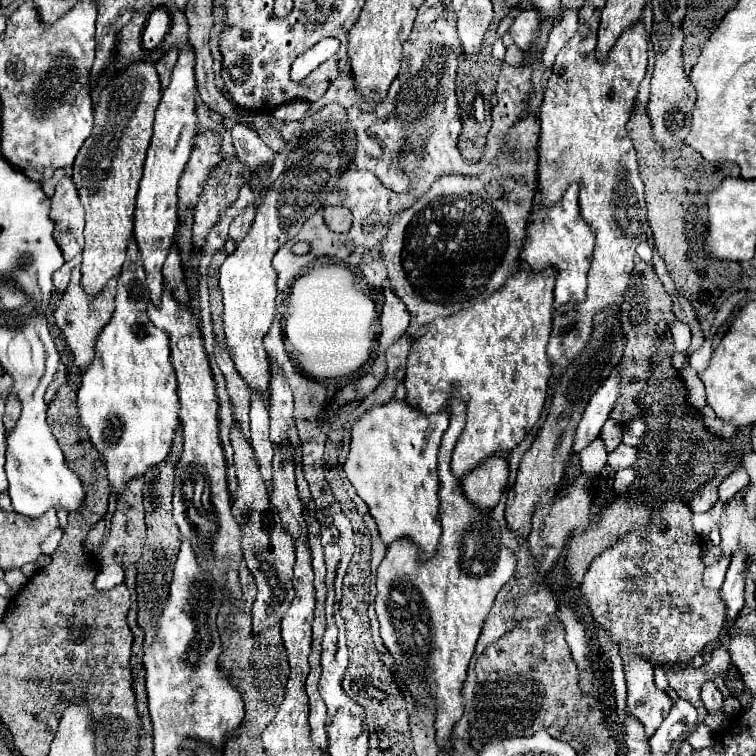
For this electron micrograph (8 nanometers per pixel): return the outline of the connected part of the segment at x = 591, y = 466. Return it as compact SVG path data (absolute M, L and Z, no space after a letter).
M594 439L580 451L580 465L588 473L600 473L606 465L606 447L602 439Z

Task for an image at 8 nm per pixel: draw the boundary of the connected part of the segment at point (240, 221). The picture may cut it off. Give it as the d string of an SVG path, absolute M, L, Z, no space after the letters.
M250 205L246 211L244 211L244 215L238 215L234 221L232 221L232 225L230 225L230 239L234 241L234 243L240 243L246 235L248 235L248 231L250 231L250 227L252 227L252 221L254 221L254 205Z

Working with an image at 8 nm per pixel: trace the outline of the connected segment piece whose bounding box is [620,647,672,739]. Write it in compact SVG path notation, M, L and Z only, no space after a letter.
M624 647L624 653L620 655L624 659L624 673L628 685L628 711L642 721L642 725L646 727L646 737L650 739L668 715L672 699L654 685L652 663L628 657L628 647Z

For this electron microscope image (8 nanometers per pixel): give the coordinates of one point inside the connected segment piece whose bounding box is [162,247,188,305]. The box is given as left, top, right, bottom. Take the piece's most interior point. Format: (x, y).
(173, 277)

